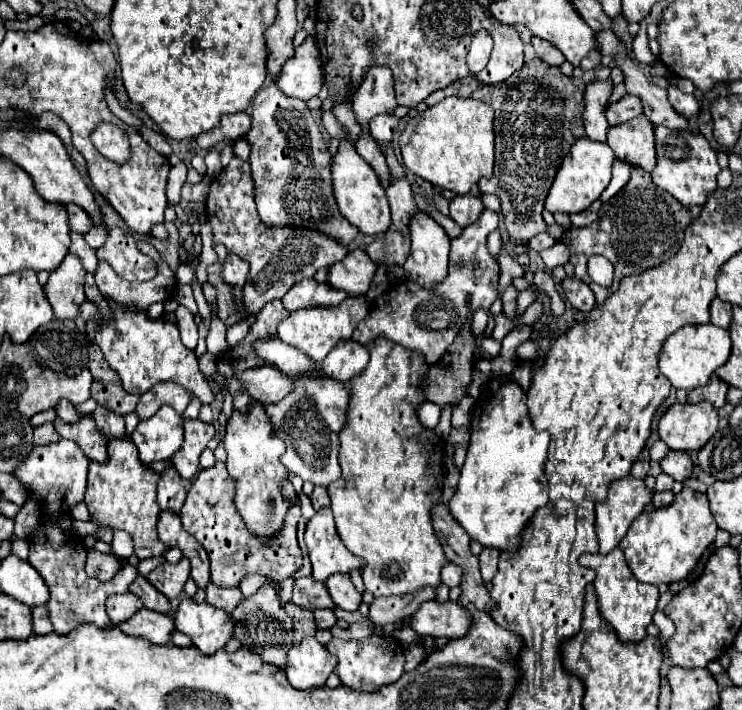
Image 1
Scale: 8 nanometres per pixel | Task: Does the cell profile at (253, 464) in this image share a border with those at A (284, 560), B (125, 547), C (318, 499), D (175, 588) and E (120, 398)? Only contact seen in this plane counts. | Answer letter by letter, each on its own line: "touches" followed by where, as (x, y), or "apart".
A: touches (241, 515)
B: apart
C: apart
D: apart
E: apart

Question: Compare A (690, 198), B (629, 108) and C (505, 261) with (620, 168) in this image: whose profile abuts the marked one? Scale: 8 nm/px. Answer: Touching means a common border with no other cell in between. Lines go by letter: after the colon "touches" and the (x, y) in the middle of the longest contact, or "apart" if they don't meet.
A: apart
B: apart
C: apart

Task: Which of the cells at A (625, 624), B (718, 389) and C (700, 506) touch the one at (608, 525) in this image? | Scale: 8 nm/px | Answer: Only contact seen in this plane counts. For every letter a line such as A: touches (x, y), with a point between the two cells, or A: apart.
A: touches (608, 552)
B: apart
C: touches (628, 529)

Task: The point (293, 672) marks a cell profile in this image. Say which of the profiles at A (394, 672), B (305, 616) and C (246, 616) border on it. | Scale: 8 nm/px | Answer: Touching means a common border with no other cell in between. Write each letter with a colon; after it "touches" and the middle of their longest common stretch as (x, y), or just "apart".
A: touches (333, 656)
B: touches (304, 638)
C: touches (287, 656)

